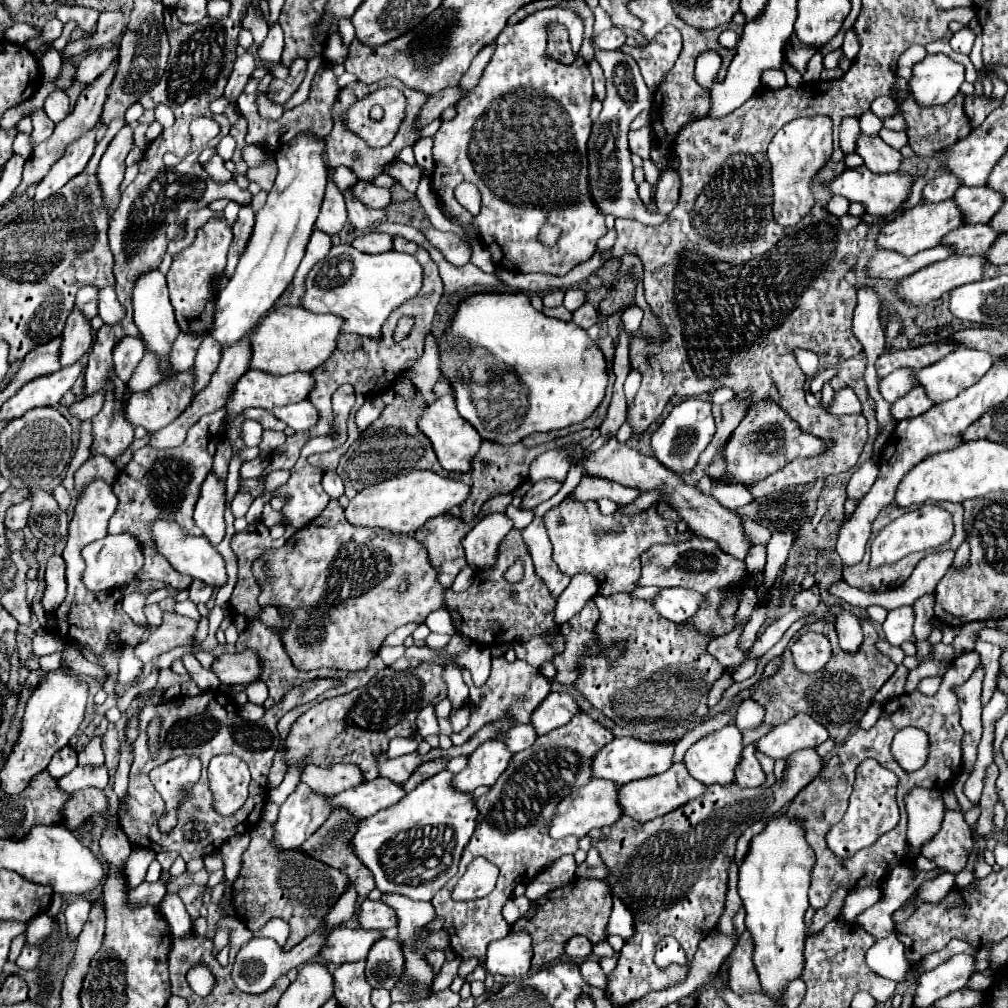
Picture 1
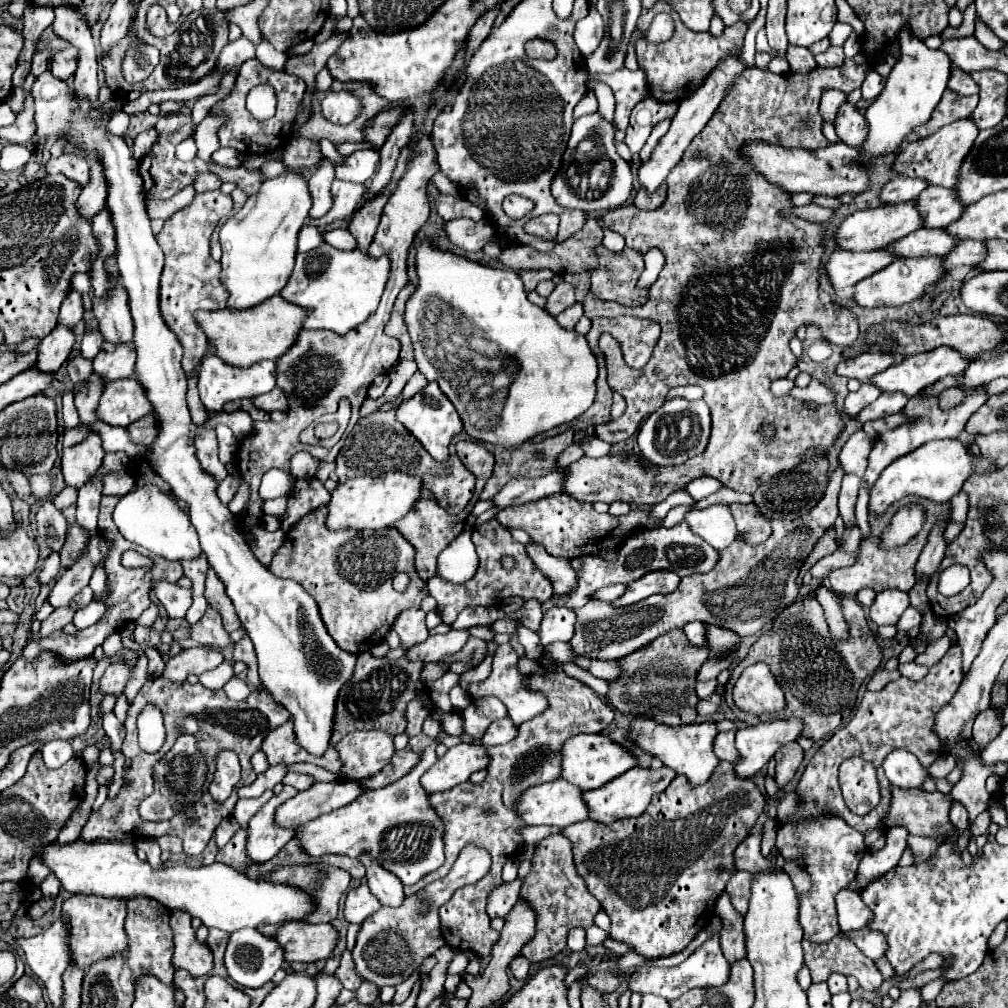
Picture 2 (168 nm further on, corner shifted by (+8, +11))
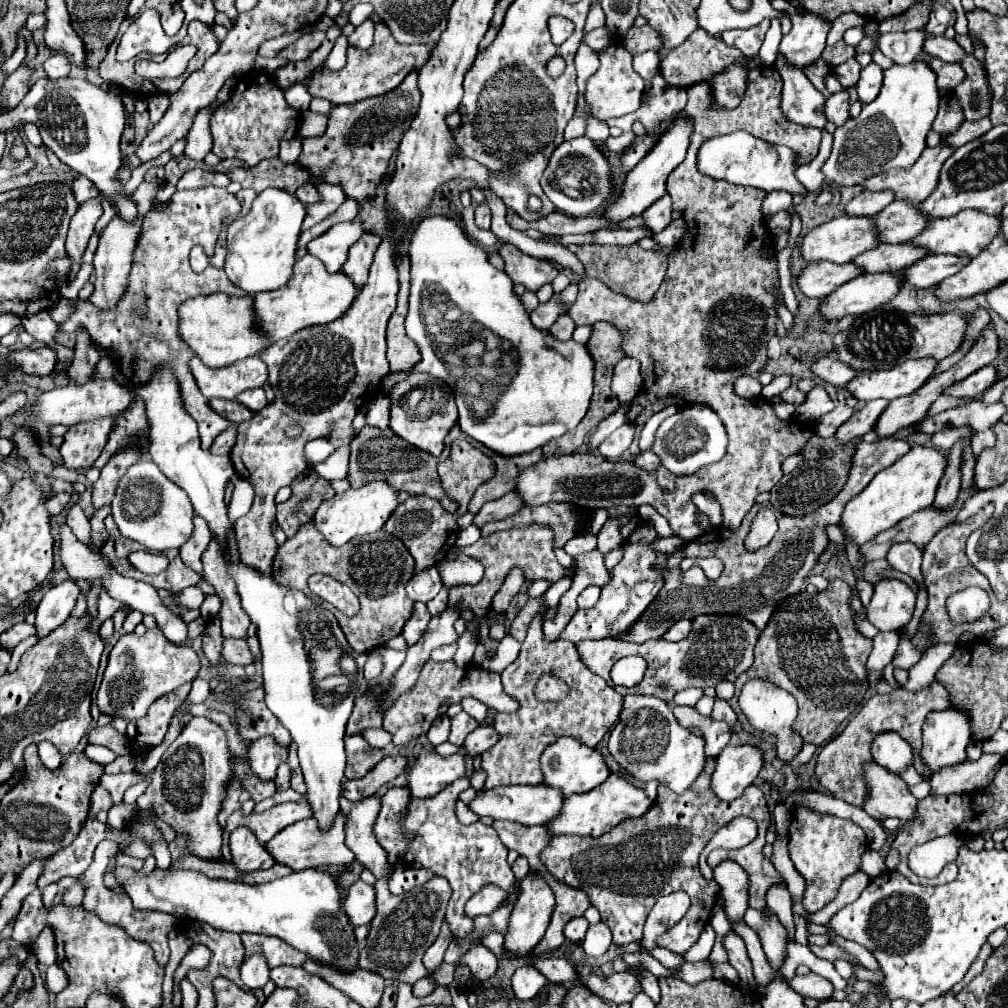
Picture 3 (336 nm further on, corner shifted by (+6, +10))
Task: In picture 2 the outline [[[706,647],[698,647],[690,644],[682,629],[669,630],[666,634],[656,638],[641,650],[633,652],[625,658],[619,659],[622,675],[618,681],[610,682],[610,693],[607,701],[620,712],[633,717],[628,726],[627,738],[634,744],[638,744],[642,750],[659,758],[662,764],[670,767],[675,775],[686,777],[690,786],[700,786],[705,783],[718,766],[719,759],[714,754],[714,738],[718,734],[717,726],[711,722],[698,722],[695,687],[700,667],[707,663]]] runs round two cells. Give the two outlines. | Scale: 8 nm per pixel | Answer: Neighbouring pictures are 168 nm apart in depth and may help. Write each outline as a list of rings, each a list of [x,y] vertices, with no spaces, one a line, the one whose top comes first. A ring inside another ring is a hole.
[[[682,629],[669,630],[641,650],[619,659],[622,675],[618,681],[609,683],[608,703],[620,712],[632,717],[637,714],[646,714],[660,723],[671,723],[674,726],[694,725],[698,722],[697,703],[699,701],[695,692],[696,678],[700,667],[708,662],[707,651],[706,647],[690,644],[685,634],[682,633]]]
[[[637,714],[628,726],[627,738],[654,758],[659,758],[664,766],[675,772],[675,775],[686,777],[690,786],[700,786],[710,778],[715,766],[719,764],[713,749],[714,738],[718,734],[716,728],[716,724],[711,722],[674,726],[671,723],[660,723],[650,715]]]

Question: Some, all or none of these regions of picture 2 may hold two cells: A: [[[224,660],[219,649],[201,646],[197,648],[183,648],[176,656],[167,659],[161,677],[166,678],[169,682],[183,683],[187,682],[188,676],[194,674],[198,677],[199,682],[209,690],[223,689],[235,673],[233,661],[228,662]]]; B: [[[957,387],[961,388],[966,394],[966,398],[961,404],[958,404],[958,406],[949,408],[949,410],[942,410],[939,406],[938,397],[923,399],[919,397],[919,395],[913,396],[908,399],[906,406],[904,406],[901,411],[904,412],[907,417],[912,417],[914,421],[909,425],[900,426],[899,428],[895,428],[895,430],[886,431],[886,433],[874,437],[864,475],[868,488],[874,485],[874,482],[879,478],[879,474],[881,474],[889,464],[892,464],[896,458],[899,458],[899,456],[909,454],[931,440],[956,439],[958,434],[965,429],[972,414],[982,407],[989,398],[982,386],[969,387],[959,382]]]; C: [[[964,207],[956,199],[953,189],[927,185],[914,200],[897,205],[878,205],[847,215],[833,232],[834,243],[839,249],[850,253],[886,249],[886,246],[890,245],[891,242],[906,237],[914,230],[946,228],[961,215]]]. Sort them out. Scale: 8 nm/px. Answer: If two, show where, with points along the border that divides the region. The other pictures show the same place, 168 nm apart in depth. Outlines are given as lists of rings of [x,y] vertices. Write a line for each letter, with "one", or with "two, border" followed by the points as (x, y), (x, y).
A: two, border (223, 661), (212, 669), (202, 671), (197, 676)
B: one
C: two, border (913, 200), (912, 203), (921, 217), (921, 225), (923, 227)

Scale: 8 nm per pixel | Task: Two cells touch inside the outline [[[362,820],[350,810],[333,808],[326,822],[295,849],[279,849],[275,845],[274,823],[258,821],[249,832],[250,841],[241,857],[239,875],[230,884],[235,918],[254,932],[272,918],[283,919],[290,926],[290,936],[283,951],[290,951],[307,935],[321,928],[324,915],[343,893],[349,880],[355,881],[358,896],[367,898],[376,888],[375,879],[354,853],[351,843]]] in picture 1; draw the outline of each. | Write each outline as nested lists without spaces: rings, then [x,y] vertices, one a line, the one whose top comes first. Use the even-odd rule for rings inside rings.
[[[333,808],[330,816],[326,818],[326,822],[302,843],[301,849],[309,853],[314,860],[322,861],[322,863],[329,865],[329,867],[340,870],[341,873],[348,876],[349,880],[355,881],[358,896],[365,899],[376,888],[376,883],[372,872],[359,859],[357,853],[354,853],[354,848],[351,843],[362,820],[363,818],[355,817],[350,813],[350,810]]]
[[[260,820],[258,824],[253,826],[249,832],[249,845],[244,850],[241,857],[241,869],[239,875],[231,886],[231,906],[236,912],[235,918],[242,921],[250,931],[260,930],[272,918],[283,919],[289,923],[290,936],[283,946],[283,951],[290,951],[298,943],[301,943],[307,935],[313,931],[320,929],[323,925],[323,918],[331,906],[338,900],[343,893],[346,884],[349,881],[347,875],[341,873],[340,870],[334,869],[322,863],[322,861],[314,860],[313,857],[302,851],[301,847],[295,849],[279,849],[275,845],[274,823]]]

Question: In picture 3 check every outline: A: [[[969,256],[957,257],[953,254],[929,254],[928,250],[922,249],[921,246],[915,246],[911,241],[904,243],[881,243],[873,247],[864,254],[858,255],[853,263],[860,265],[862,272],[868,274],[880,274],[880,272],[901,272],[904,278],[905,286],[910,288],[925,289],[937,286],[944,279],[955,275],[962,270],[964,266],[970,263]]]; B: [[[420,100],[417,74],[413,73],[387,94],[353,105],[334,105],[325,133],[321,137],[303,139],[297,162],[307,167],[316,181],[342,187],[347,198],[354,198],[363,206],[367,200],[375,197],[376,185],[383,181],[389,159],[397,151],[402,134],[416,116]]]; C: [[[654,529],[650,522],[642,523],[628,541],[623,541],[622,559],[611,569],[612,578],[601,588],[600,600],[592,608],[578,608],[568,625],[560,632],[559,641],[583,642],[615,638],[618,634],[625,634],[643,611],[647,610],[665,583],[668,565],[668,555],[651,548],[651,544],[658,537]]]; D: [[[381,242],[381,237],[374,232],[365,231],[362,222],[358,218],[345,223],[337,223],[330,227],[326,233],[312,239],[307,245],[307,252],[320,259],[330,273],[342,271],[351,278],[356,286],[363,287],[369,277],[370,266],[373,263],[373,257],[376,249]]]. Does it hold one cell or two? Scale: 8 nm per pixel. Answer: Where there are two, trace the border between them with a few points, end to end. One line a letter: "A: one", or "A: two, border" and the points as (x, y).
A: two, border (929, 254), (907, 266), (901, 272)
B: one
C: one
D: two, border (365, 231), (348, 248), (346, 260), (341, 265), (341, 270)

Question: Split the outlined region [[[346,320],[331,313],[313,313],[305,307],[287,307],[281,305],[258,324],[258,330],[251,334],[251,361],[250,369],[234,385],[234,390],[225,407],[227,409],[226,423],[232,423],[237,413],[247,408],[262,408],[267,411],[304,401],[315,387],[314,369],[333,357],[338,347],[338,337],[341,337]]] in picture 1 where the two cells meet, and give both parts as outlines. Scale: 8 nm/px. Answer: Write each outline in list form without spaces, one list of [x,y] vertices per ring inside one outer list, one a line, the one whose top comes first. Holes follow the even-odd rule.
[[[281,305],[258,324],[258,330],[251,334],[251,369],[271,375],[287,375],[299,372],[314,372],[322,363],[333,357],[338,347],[346,320],[331,313],[313,313],[305,307]]]
[[[249,369],[234,385],[234,390],[225,407],[227,409],[226,423],[232,423],[237,413],[247,408],[262,408],[267,411],[288,406],[299,401],[304,401],[310,392],[313,392],[315,380],[313,372],[299,372],[287,375],[271,375],[257,369]]]

